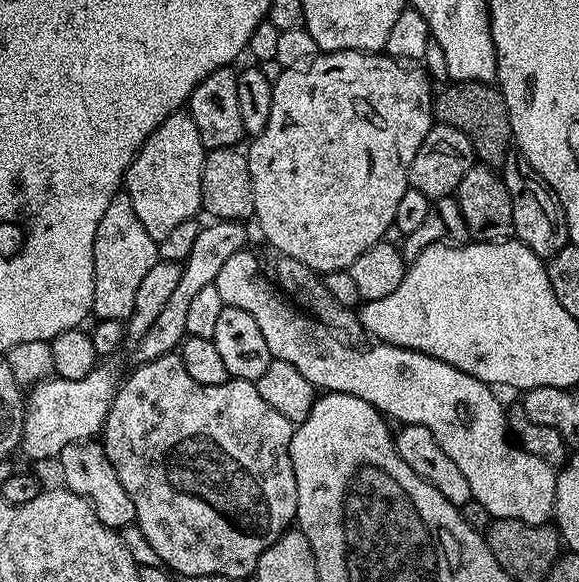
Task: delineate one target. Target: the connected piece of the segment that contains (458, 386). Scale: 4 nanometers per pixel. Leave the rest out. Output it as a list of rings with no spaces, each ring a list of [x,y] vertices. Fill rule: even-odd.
[[[243,249],[232,253],[232,257],[224,261],[220,273],[216,273],[214,287],[220,293],[225,306],[244,309],[244,313],[250,314],[256,320],[273,358],[288,361],[288,365],[300,369],[300,373],[304,373],[304,377],[308,377],[308,381],[316,389],[326,393],[343,391],[360,397],[368,401],[368,405],[381,411],[387,420],[399,419],[399,424],[402,425],[424,425],[434,434],[440,449],[444,449],[444,453],[448,453],[448,457],[456,461],[460,473],[464,473],[464,478],[468,480],[470,497],[480,501],[480,505],[484,505],[484,509],[488,509],[494,519],[519,519],[537,527],[541,523],[551,522],[558,480],[555,468],[549,467],[544,461],[540,461],[540,457],[530,455],[512,442],[508,434],[507,412],[502,412],[502,403],[494,396],[495,388],[491,384],[480,381],[436,357],[412,349],[393,347],[391,343],[378,343],[367,351],[358,351],[362,349],[336,341],[336,337],[332,337],[325,327],[283,298],[277,286],[267,276],[266,279],[262,276],[262,267],[258,264],[257,257],[250,249]]]

